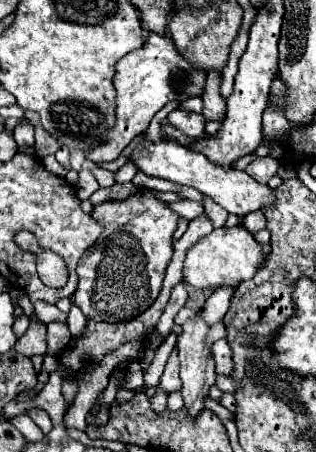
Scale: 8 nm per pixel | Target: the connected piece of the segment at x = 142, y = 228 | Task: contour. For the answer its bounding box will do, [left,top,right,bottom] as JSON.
[73,189,179,321]

